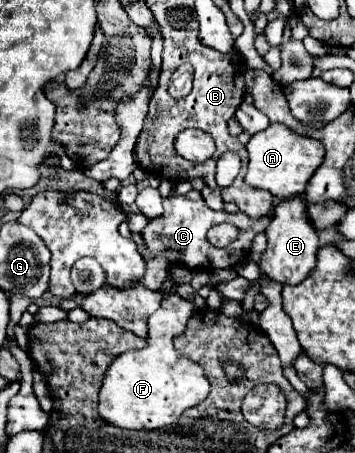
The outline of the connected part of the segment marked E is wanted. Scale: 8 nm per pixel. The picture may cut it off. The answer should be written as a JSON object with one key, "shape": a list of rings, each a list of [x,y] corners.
{"shape":[[[299,195],[287,201],[281,201],[273,213],[275,217],[271,219],[265,235],[267,235],[267,249],[261,255],[261,271],[271,277],[271,281],[277,283],[301,283],[315,267],[315,257],[319,251],[319,235],[313,227],[313,223],[309,223],[309,217],[305,215],[305,199],[301,199]]]}

